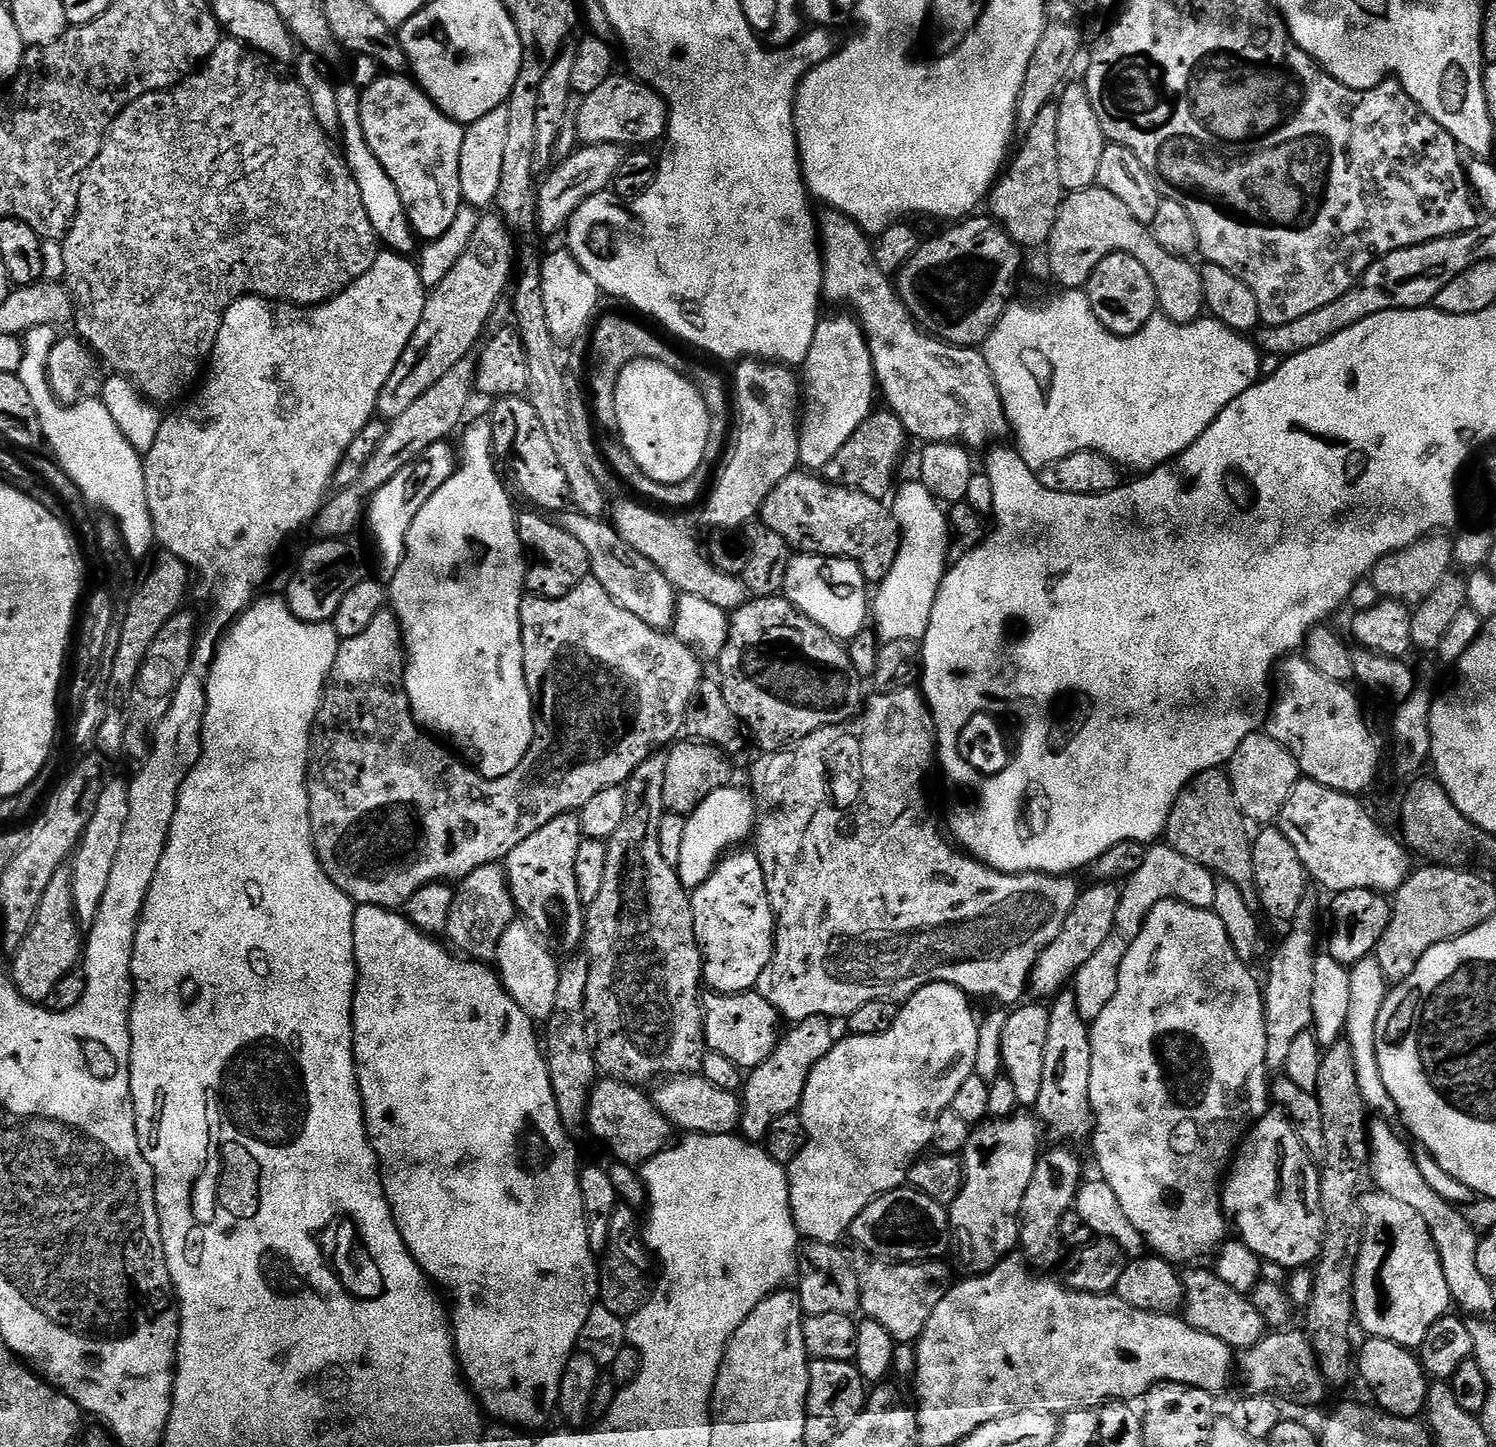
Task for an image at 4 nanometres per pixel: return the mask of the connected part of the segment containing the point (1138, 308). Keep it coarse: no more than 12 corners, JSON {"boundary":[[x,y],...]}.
{"boundary":[[1102,258],[1086,291],[1095,323],[1133,336],[1158,312],[1142,262]]}

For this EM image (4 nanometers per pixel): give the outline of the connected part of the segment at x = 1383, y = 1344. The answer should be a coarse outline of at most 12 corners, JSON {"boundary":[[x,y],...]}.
{"boundary":[[1365,1339],[1358,1376],[1392,1416],[1425,1411],[1419,1359],[1389,1340]]}

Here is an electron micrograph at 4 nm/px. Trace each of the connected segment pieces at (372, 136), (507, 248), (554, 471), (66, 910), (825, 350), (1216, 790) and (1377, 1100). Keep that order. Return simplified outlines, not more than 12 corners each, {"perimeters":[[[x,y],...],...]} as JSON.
{"perimeters":[[[404,74],[359,95],[362,134],[421,241],[462,207],[465,129]],[[480,216],[431,289],[376,410],[391,422],[468,351],[509,287],[514,236]],[[505,396],[490,415],[492,451],[517,490],[548,514],[568,483],[534,406]],[[72,874],[50,878],[11,957],[21,999],[44,999],[82,960]],[[821,319],[800,370],[799,465],[825,464],[874,410],[867,336]],[[1223,771],[1181,790],[1167,847],[1249,887],[1249,825]],[[1375,957],[1351,965],[1344,1038],[1361,1103],[1389,1112],[1377,1018],[1388,993]]]}

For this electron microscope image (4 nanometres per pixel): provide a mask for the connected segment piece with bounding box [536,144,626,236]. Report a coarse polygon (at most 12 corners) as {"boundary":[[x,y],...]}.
{"boundary":[[577,147],[539,181],[536,226],[552,236],[607,193],[626,152]]}

